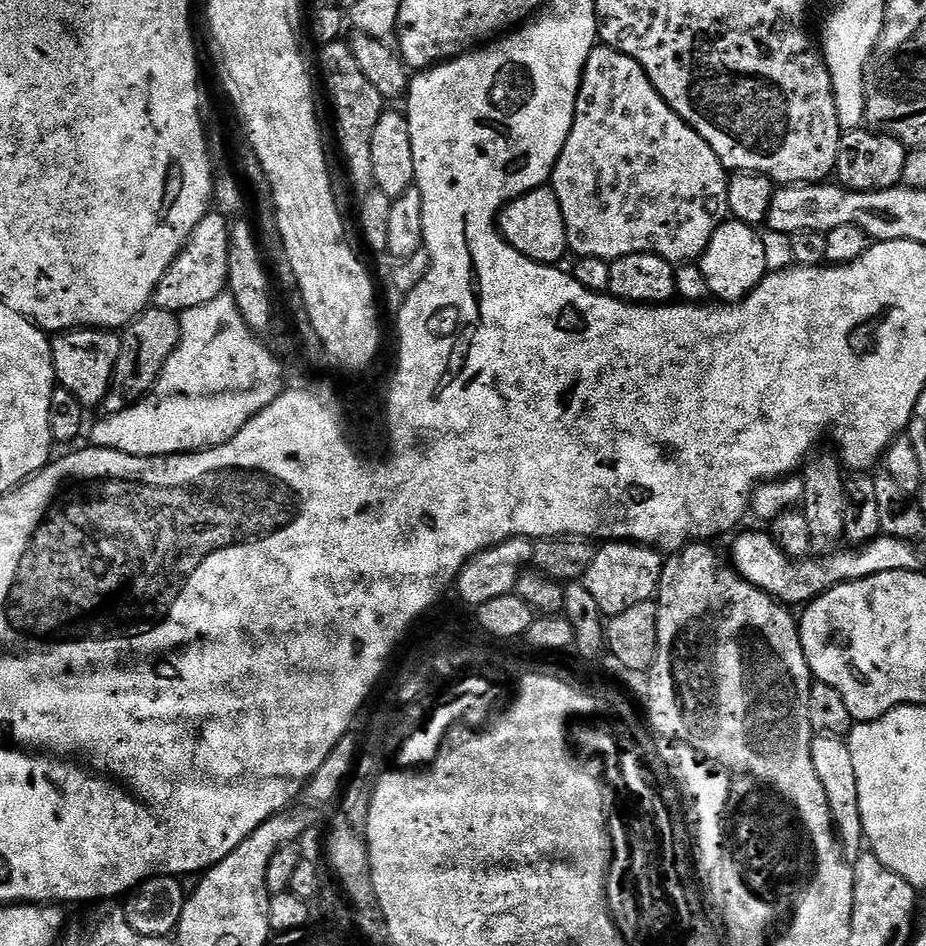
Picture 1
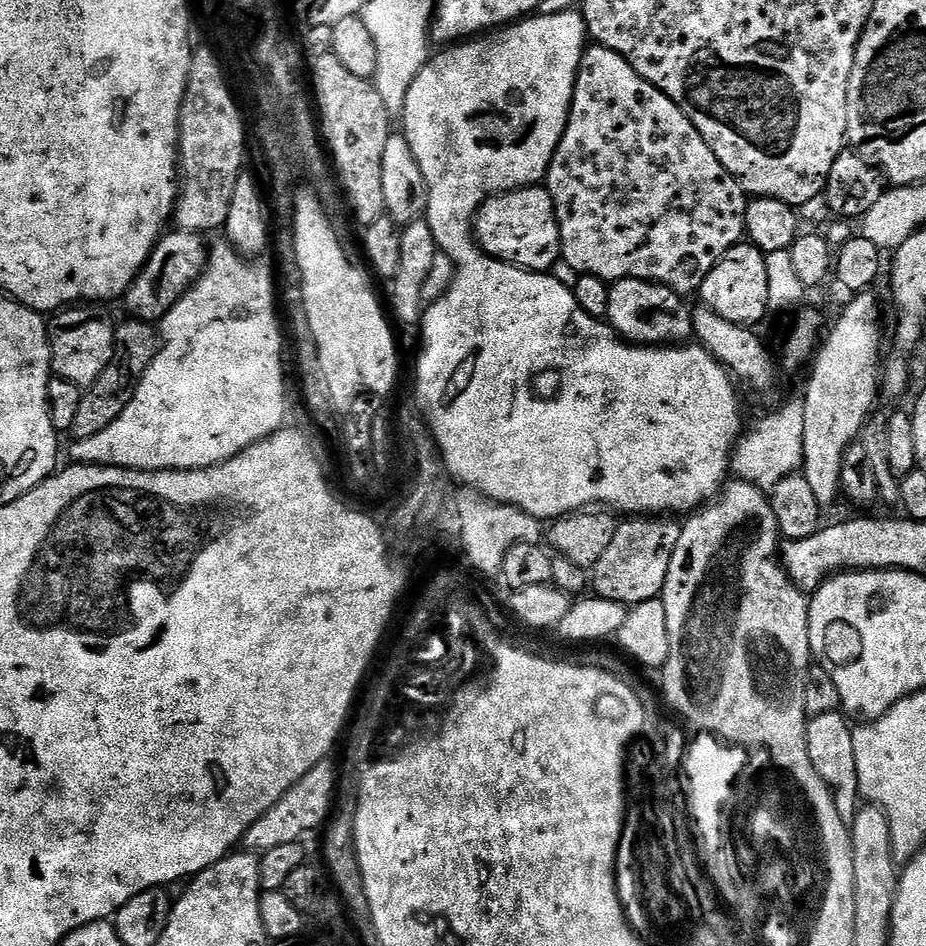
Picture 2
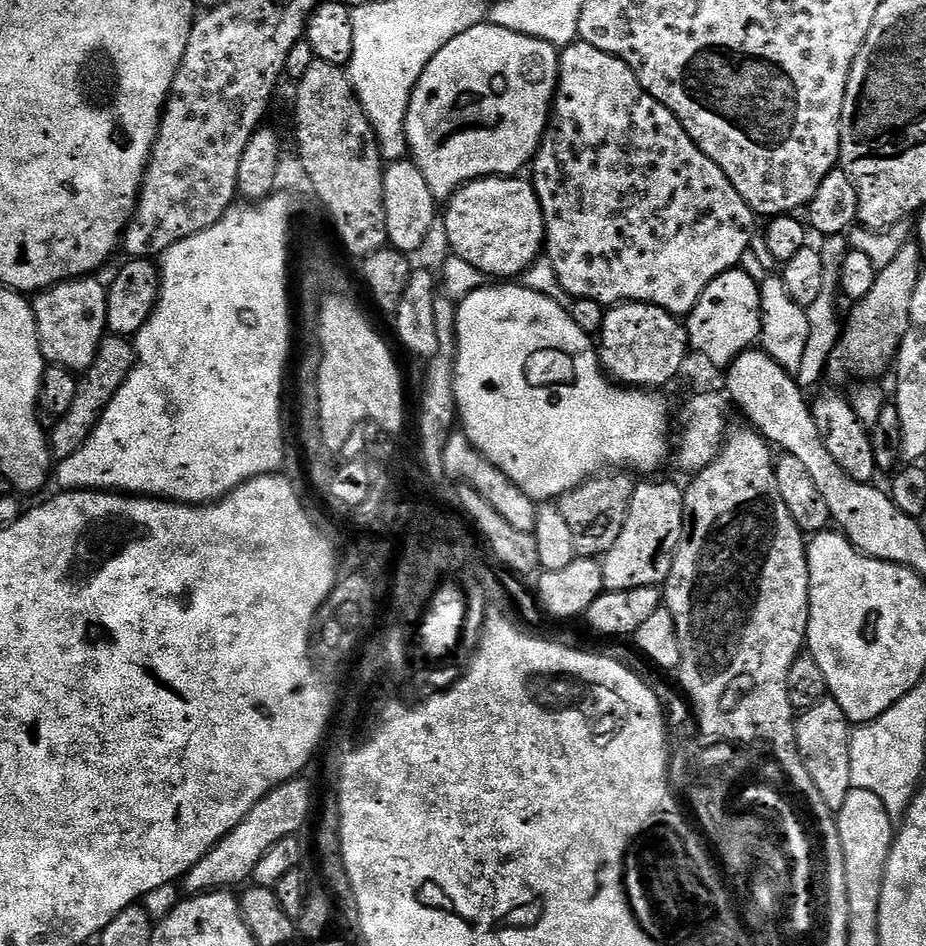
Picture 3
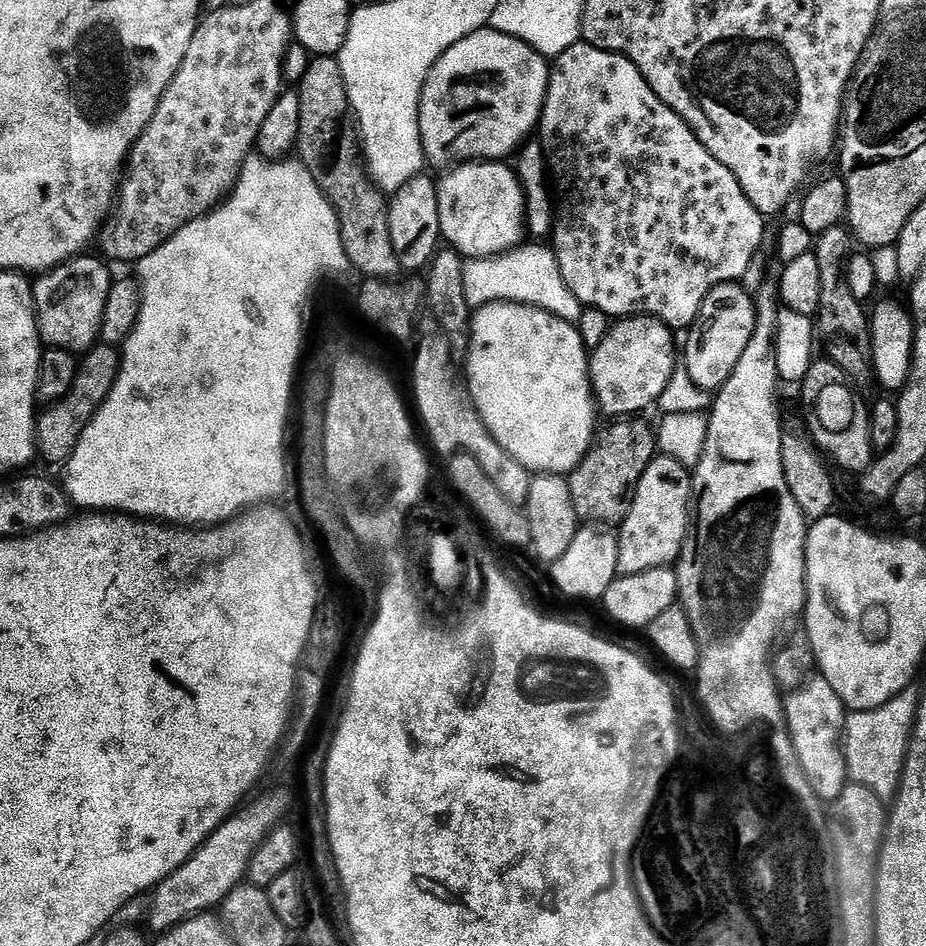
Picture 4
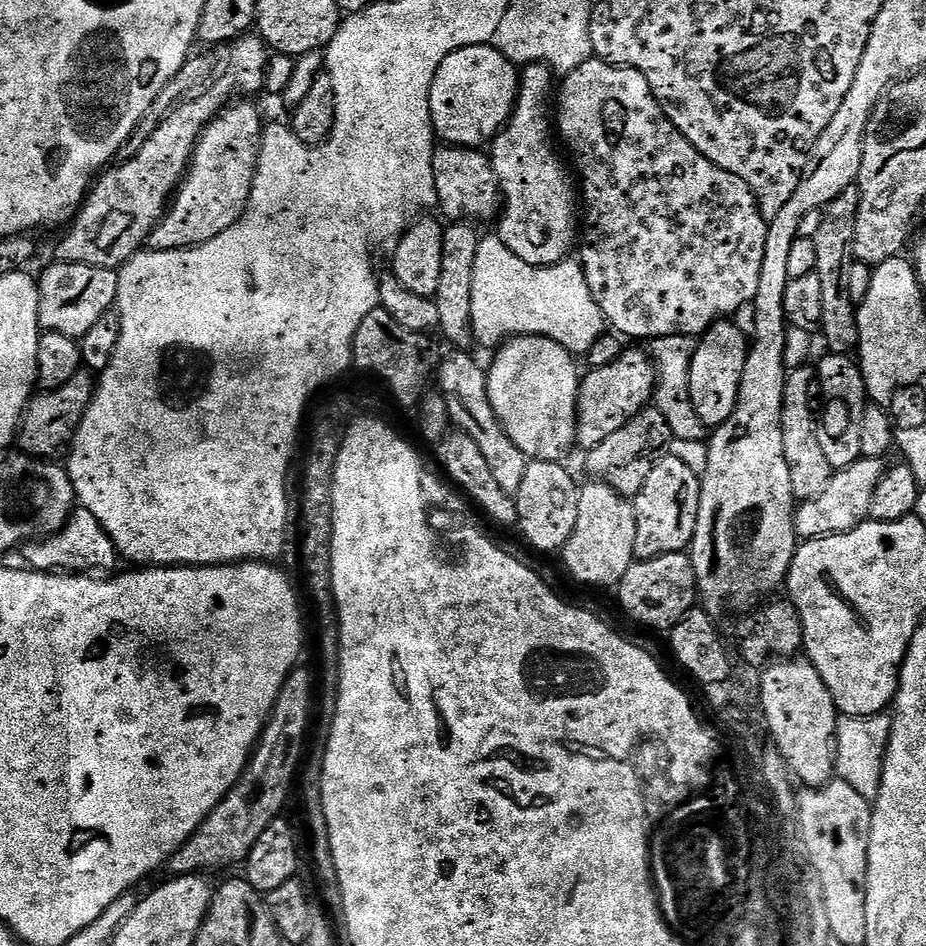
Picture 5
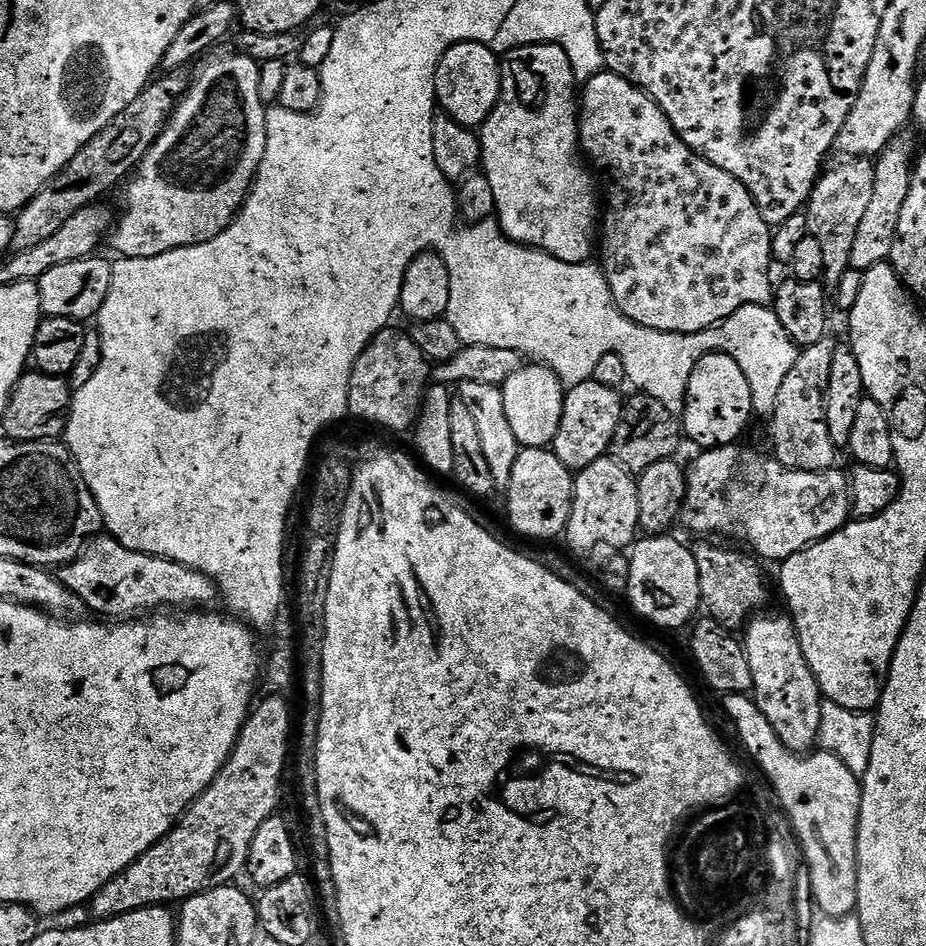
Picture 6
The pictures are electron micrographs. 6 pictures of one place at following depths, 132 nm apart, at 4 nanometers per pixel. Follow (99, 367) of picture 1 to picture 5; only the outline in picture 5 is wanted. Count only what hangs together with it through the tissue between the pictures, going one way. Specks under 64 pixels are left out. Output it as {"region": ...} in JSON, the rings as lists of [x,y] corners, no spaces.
{"region":[[[52,262],[52,265],[38,276],[40,301],[38,318],[45,332],[58,332],[67,336],[82,337],[116,303],[118,275],[111,268],[95,268],[89,264],[66,264]]]}

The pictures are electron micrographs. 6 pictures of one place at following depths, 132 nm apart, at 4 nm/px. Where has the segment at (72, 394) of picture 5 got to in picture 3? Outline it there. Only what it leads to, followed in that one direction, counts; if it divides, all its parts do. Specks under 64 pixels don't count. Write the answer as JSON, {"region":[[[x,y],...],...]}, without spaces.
{"region":[[[105,335],[98,346],[98,354],[91,366],[85,370],[78,380],[78,394],[74,394],[74,402],[66,414],[62,414],[50,428],[50,451],[57,461],[70,458],[90,438],[96,423],[110,406],[114,394],[126,382],[136,364],[136,349],[133,341],[126,336]]]}

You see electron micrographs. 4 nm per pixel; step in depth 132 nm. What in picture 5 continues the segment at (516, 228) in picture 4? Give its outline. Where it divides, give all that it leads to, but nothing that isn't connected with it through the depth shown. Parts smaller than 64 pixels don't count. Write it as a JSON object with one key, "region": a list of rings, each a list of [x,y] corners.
{"region":[[[441,143],[432,155],[434,162],[434,186],[436,204],[455,222],[467,218],[472,222],[481,222],[497,215],[502,204],[500,184],[492,169],[491,159],[483,156],[483,151],[474,148],[462,148],[459,144]]]}

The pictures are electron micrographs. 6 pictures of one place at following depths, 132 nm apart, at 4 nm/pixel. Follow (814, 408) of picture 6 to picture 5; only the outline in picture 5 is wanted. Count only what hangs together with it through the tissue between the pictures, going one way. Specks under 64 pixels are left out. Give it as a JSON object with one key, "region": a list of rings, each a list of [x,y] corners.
{"region":[[[801,366],[791,369],[784,377],[784,397],[782,398],[782,445],[786,454],[787,469],[797,501],[814,498],[826,490],[834,469],[830,466],[816,433],[817,417],[812,416],[812,400],[808,395],[814,392],[814,372],[811,367]]]}

